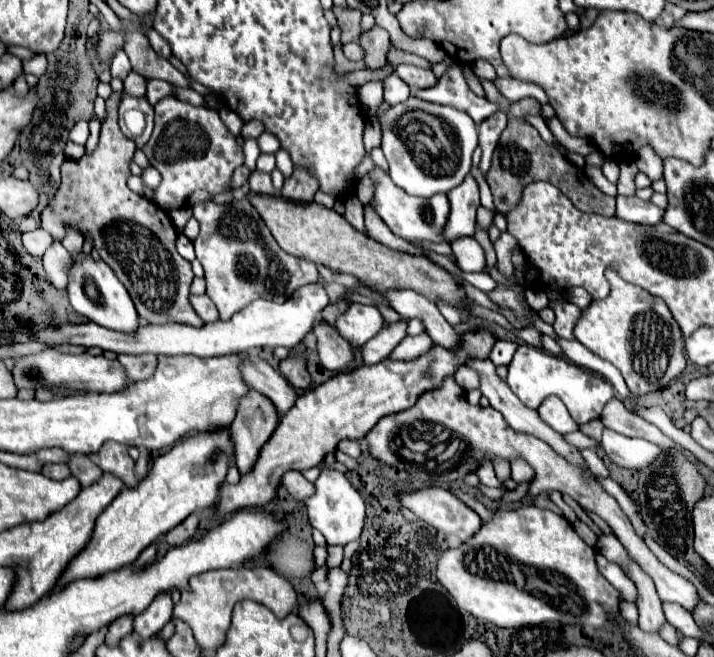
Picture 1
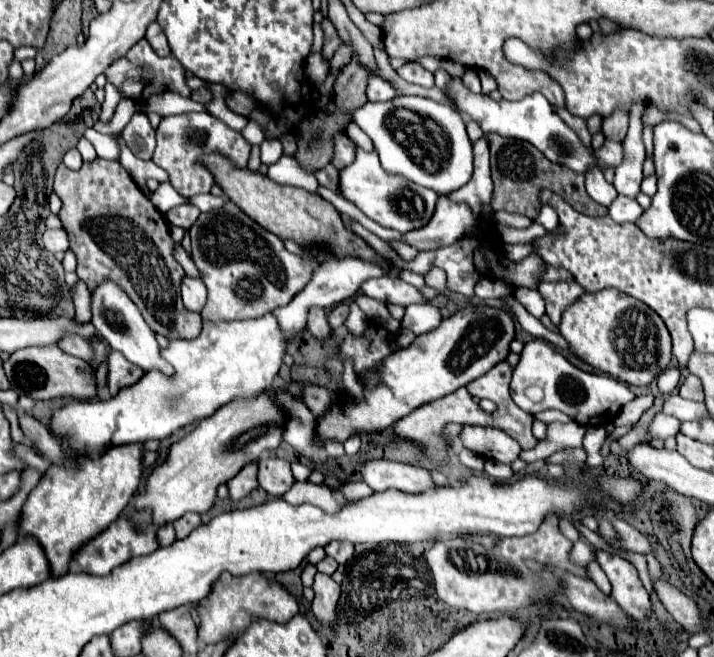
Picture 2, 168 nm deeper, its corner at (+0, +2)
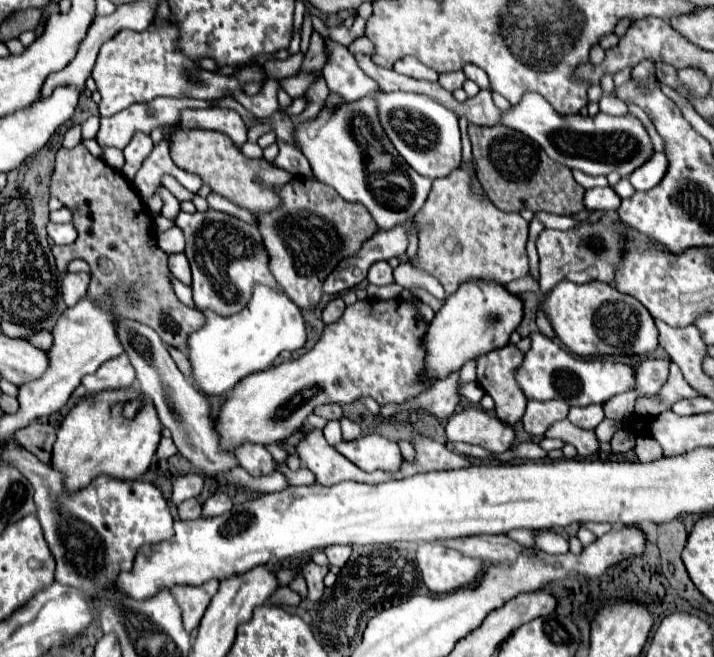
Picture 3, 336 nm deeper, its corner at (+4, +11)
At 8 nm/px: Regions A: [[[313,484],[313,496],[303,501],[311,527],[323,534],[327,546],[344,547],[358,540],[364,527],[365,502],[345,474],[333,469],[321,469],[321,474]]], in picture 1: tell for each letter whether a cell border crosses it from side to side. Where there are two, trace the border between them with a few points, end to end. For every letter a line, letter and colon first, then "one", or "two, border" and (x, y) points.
A: one

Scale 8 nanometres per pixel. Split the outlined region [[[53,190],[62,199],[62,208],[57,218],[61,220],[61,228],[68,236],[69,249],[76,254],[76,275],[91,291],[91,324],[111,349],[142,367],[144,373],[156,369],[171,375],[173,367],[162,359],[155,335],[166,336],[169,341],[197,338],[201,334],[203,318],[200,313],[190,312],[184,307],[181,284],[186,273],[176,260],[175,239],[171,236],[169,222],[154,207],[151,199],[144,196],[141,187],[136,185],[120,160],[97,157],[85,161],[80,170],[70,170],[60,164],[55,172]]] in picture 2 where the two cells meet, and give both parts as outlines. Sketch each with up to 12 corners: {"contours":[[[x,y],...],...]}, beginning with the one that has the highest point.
{"contours":[[[120,160],[60,164],[57,218],[90,291],[155,335],[197,338],[162,212]],[[111,279],[93,287],[91,324],[144,373],[167,375],[155,332]]]}

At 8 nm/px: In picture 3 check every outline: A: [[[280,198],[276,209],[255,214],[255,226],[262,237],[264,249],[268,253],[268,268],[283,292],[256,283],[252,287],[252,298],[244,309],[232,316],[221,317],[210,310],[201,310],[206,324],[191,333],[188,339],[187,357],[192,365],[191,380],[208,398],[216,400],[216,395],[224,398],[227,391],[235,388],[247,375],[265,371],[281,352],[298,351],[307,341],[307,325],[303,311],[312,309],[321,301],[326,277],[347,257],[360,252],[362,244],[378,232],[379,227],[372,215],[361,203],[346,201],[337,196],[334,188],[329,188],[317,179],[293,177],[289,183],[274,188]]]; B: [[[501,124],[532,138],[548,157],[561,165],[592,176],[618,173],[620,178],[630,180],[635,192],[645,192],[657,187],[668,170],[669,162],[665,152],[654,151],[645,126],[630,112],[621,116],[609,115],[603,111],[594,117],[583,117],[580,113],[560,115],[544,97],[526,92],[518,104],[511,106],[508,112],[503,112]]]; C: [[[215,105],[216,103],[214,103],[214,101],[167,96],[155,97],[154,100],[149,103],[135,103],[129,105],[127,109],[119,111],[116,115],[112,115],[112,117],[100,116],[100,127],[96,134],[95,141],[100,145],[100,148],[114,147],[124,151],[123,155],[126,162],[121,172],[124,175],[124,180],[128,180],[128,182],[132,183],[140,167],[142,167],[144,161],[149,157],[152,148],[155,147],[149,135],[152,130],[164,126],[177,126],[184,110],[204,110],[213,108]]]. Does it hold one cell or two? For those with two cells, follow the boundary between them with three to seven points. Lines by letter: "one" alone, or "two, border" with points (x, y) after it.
A: two, border (282, 292), (293, 301), (303, 310)
B: two, border (654, 151), (645, 163), (626, 177)
C: two, border (148, 134), (138, 131), (125, 145), (123, 150)

